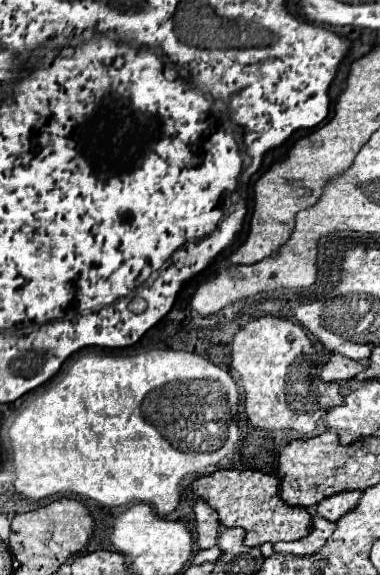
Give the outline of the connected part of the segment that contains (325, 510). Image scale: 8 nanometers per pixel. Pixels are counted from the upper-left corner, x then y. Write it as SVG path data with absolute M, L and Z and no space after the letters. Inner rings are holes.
M342 491L340 495L332 495L332 499L324 499L324 503L318 503L316 513L328 521L338 521L358 501L360 501L360 491Z

